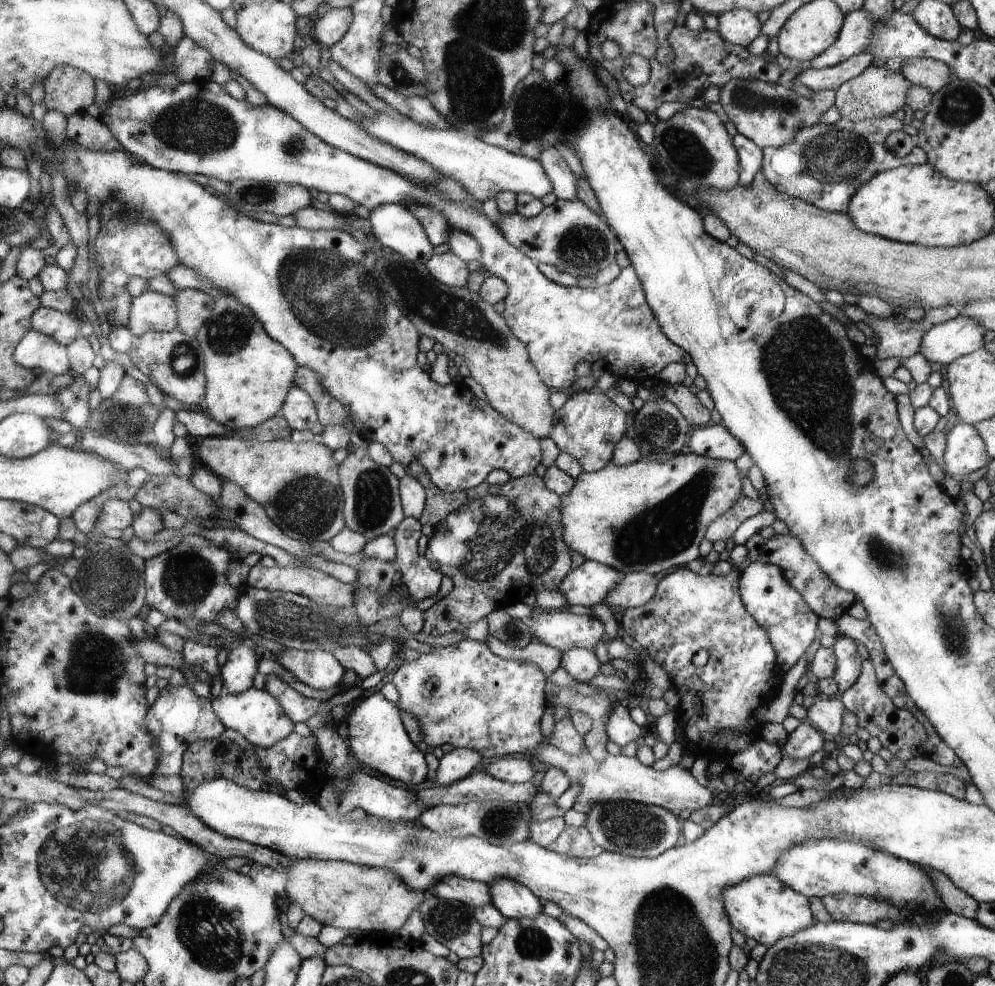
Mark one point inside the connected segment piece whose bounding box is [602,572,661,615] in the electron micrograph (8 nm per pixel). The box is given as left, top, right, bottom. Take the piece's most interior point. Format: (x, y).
(634, 590)

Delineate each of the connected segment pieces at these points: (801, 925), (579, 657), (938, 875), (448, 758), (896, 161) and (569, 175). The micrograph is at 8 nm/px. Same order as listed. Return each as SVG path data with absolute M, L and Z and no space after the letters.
M772 873L756 874L735 886L728 886L723 893L723 904L731 926L767 948L779 942L780 938L797 934L815 922L809 899L791 887L784 886Z
M570 648L562 653L561 666L576 679L576 682L587 684L600 674L602 664L597 658L598 654L586 648Z
M920 866L922 870L926 870L931 876L932 882L935 883L935 888L939 892L940 898L943 899L943 904L949 910L959 916L964 916L968 919L976 919L979 903L960 890L958 886L948 876L944 876L942 872L936 872L932 868Z
M454 748L452 752L440 758L440 766L436 770L436 784L451 786L477 771L483 761L486 760L476 750Z
M892 116L866 119L852 122L841 119L832 125L819 123L814 126L802 126L794 140L780 148L762 148L762 174L784 194L792 198L802 199L826 211L836 213L848 212L848 202L852 194L874 174L890 168L904 165L923 165L927 162L927 154L919 146L912 148L908 156L894 156L888 148L884 148L884 140L894 130L904 130L914 134L916 128L906 125Z
M544 146L542 148L544 152L540 154L538 161L546 169L547 176L554 184L552 192L556 195L557 199L566 200L578 200L578 194L576 194L576 176L570 170L568 164L558 150L550 148L550 146Z

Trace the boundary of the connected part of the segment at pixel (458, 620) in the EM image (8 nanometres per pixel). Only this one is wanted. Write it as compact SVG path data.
M412 462L412 466L405 467L405 473L418 479L427 497L419 519L425 552L430 560L440 564L438 570L454 584L454 590L448 596L444 596L440 602L423 612L423 637L464 631L494 610L507 608L528 594L536 594L542 590L559 590L564 578L571 573L572 552L563 540L564 500L551 491L540 476L524 474L521 478L510 478L502 486L485 481L471 490L447 493L434 486L429 474L419 462Z

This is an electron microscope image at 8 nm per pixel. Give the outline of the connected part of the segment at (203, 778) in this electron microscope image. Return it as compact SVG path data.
M225 729L218 738L212 740L194 740L188 744L184 752L184 766L182 766L182 782L184 788L194 790L196 786L204 782L212 782L218 778L224 778L236 782L239 786L248 787L251 790L259 790L267 787L267 777L262 768L258 768L258 756L254 754L253 746L236 730Z

